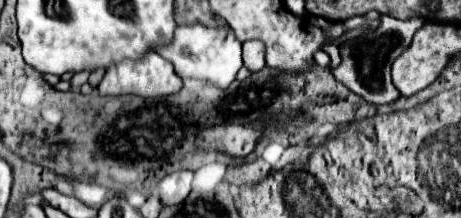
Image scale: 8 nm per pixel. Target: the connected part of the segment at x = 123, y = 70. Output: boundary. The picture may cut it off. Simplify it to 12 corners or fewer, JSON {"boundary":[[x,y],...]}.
{"boundary":[[157,52],[113,64],[103,96],[165,96],[181,90],[173,64]]}

